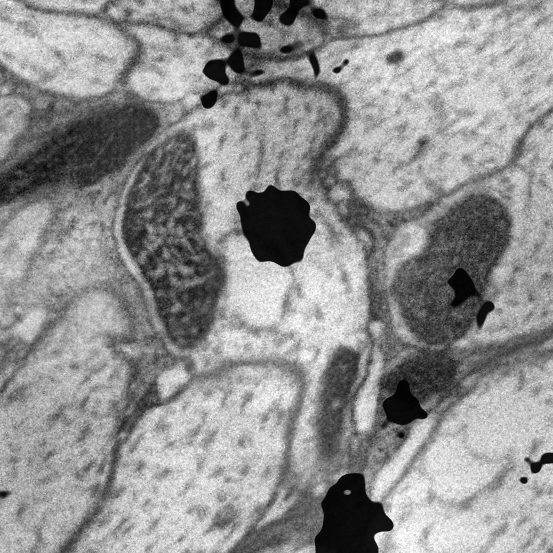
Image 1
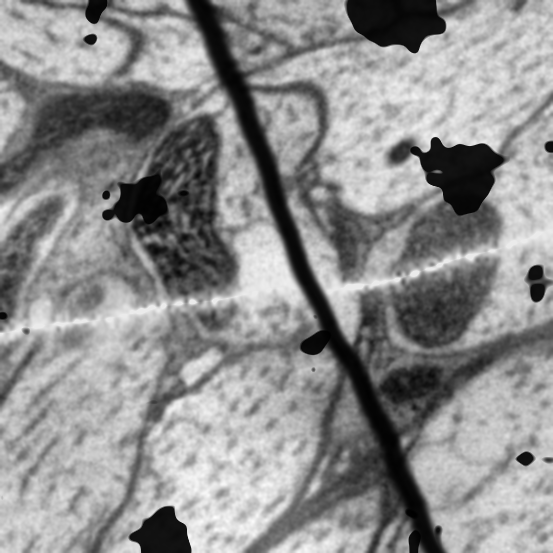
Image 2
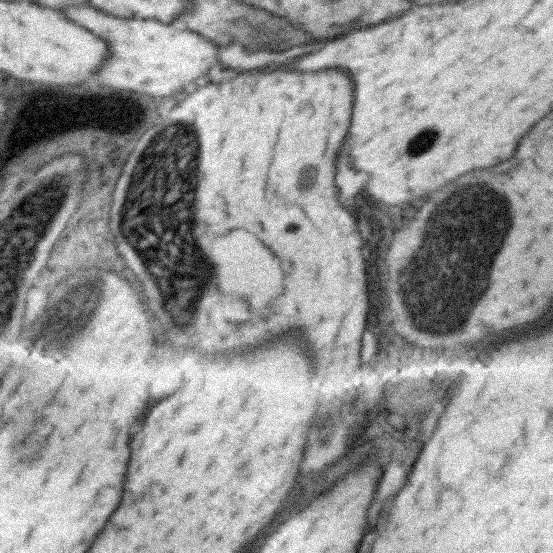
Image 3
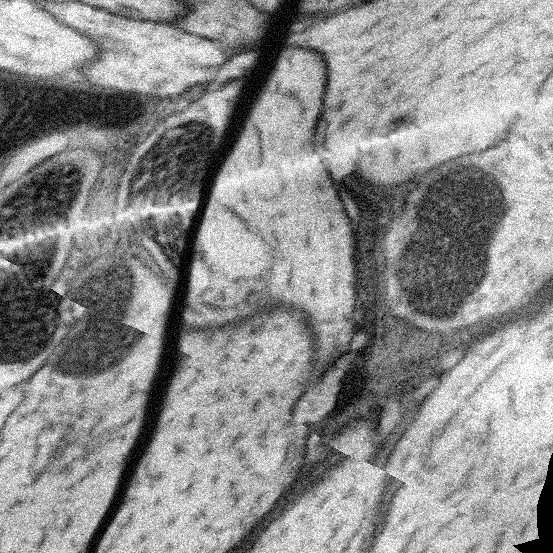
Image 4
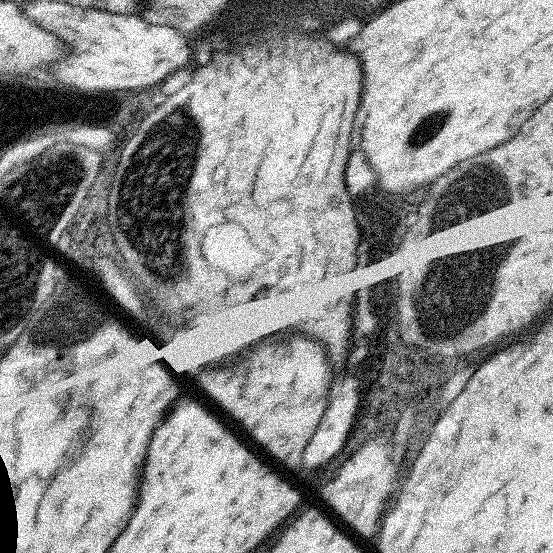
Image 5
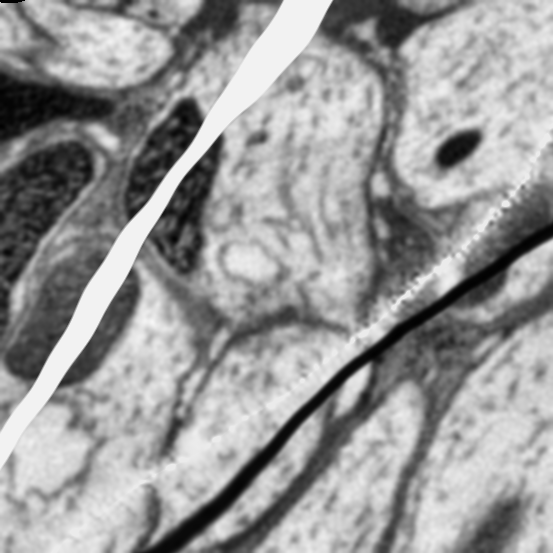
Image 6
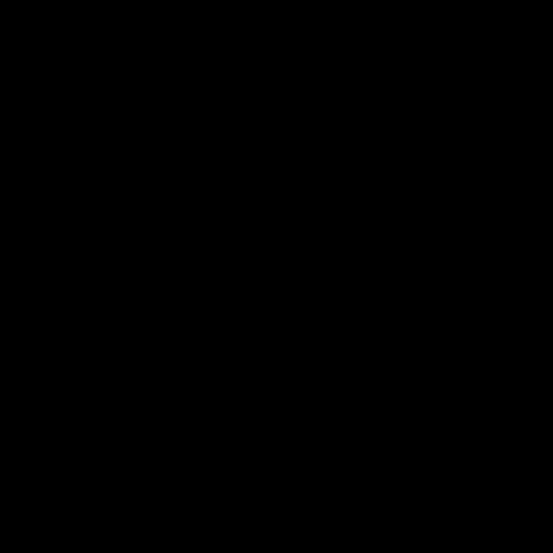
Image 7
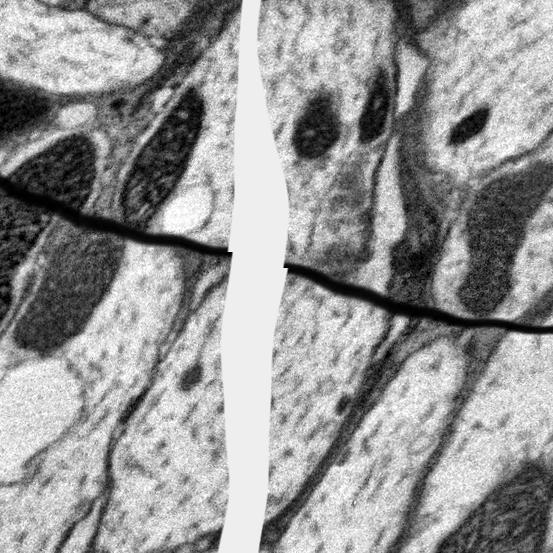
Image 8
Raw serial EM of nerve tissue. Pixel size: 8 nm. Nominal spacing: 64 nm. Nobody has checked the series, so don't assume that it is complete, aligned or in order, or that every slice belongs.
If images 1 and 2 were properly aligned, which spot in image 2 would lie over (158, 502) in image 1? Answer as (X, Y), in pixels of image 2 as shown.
(178, 496)

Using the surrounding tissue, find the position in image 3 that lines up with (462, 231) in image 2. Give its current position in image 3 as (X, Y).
(473, 225)

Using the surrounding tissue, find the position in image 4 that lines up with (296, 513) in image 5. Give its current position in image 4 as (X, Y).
(273, 514)

